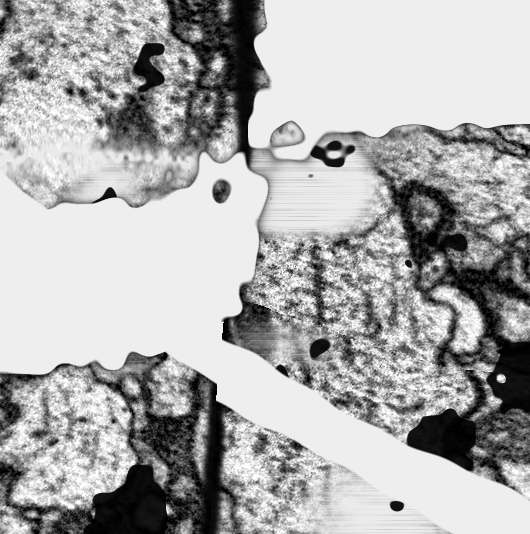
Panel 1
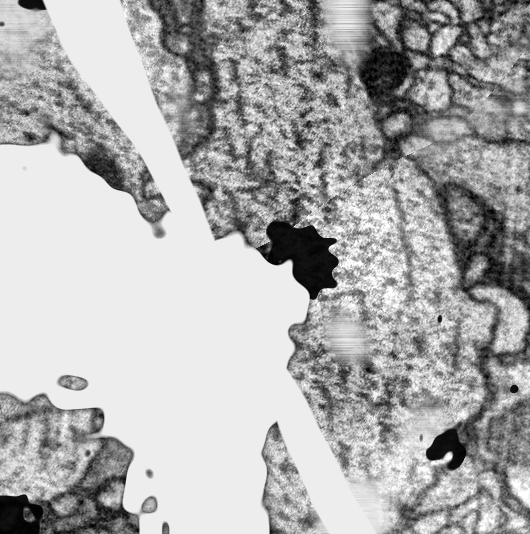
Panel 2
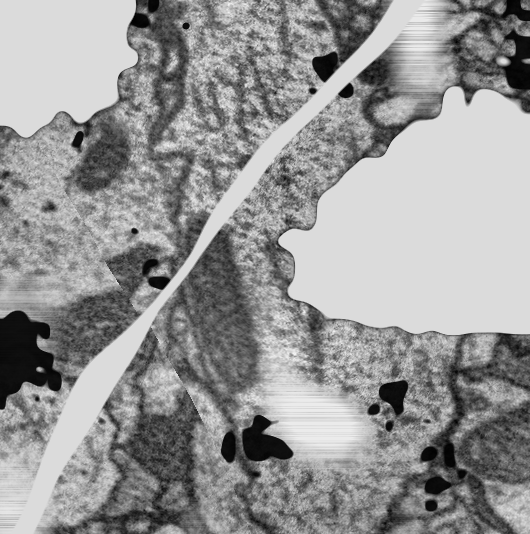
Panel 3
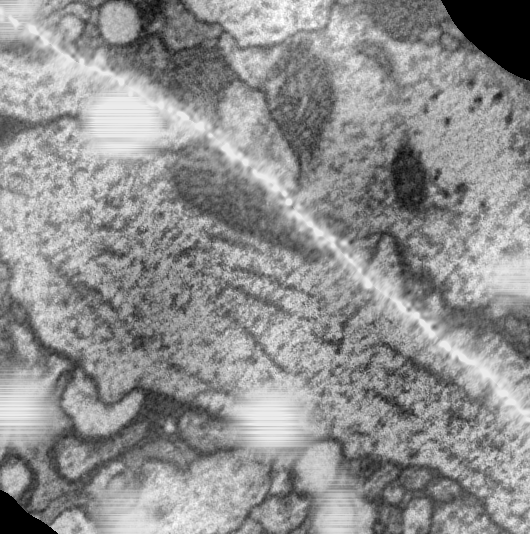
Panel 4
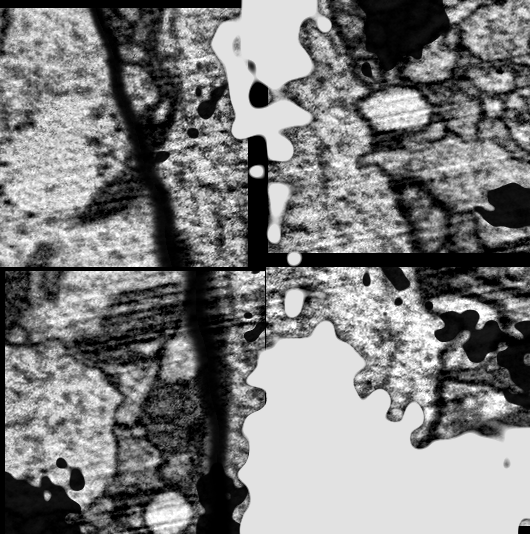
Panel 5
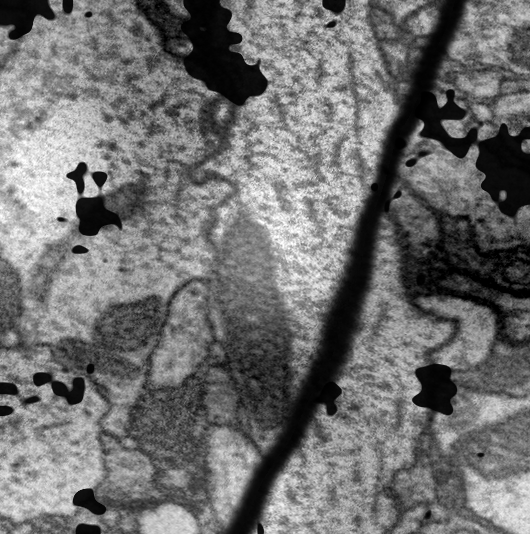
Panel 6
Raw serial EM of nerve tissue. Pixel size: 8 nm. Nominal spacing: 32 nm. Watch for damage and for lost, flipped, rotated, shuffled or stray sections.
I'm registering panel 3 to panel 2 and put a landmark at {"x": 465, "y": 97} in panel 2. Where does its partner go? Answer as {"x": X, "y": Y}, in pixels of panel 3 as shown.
{"x": 475, "y": 83}

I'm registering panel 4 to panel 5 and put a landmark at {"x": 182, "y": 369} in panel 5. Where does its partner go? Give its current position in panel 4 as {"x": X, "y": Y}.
{"x": 234, "y": 106}

